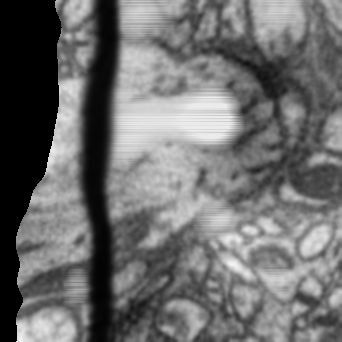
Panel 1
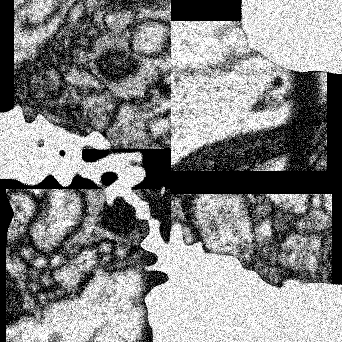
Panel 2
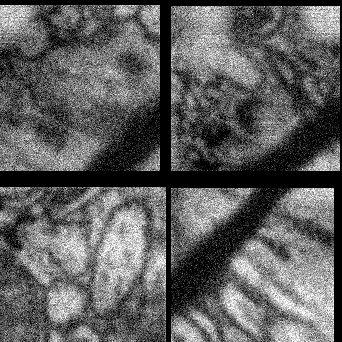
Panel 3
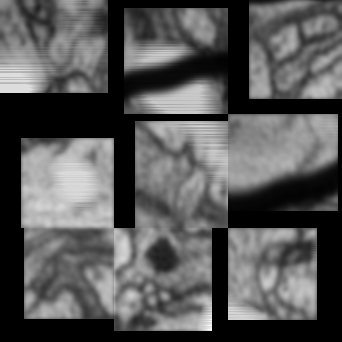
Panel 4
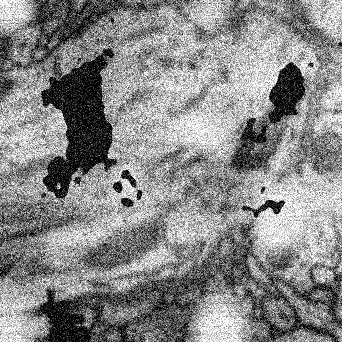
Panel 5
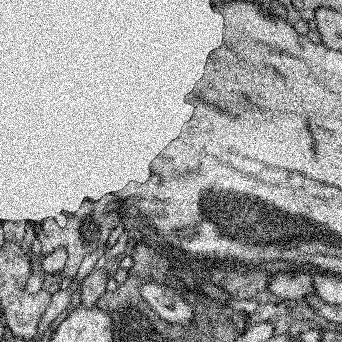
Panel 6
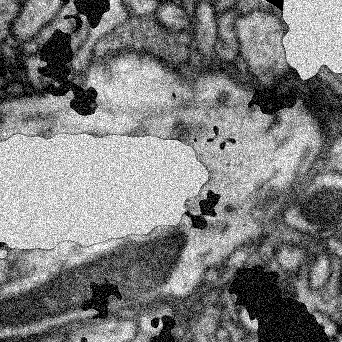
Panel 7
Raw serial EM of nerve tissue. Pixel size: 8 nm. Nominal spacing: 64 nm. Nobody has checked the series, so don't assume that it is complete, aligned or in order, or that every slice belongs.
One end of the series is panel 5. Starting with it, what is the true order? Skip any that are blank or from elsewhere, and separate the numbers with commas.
5, 6, 7, 1, 2, 4, 3

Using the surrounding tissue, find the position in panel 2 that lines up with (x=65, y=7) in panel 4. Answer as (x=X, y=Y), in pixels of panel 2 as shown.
(x=283, y=198)

